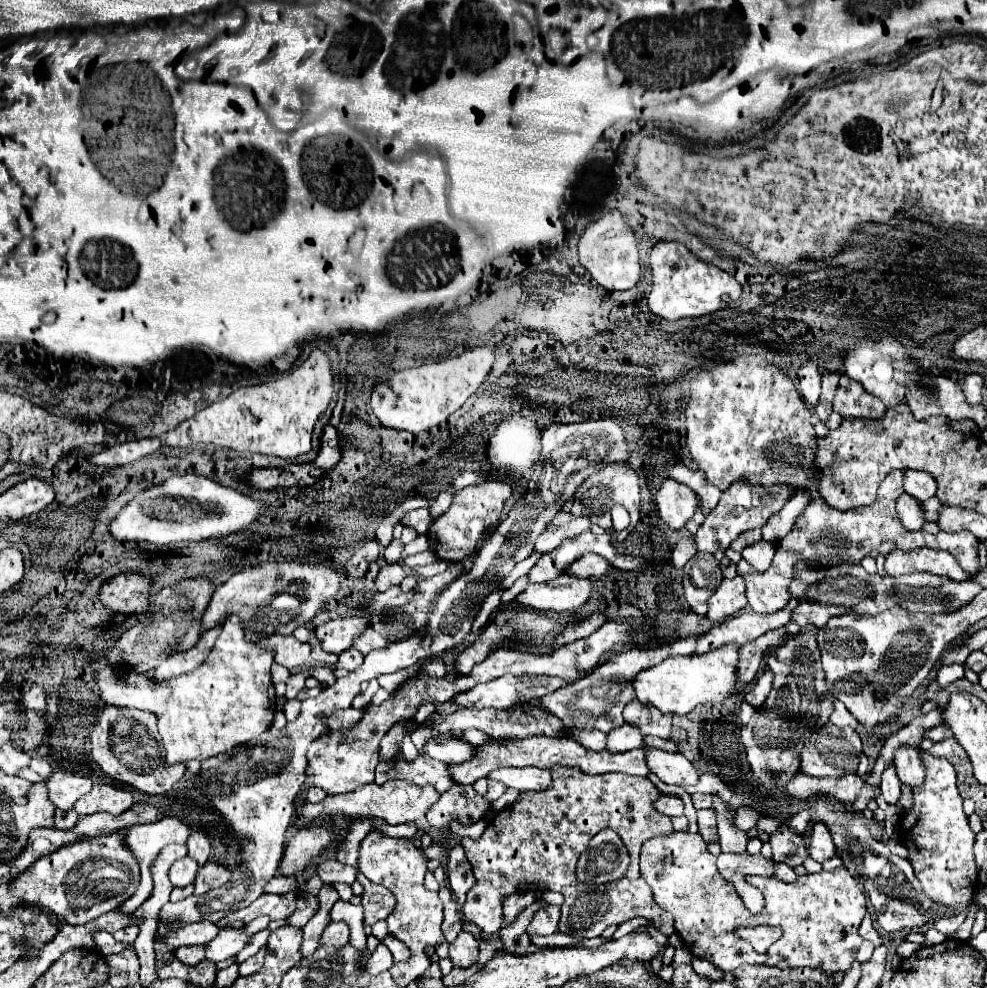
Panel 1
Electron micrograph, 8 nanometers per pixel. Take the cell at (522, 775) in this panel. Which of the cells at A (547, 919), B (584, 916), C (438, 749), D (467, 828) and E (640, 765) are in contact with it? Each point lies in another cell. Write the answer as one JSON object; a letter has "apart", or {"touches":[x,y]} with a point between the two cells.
{"A":"apart","B":{"touches":[539,790]},"C":"apart","D":"apart","E":{"touches":[517,766]}}

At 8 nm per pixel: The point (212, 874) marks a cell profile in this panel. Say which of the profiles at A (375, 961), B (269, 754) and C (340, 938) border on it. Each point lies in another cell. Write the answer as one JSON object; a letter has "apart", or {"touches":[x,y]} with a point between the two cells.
{"A":"apart","B":{"touches":[230,879]},"C":"apart"}

